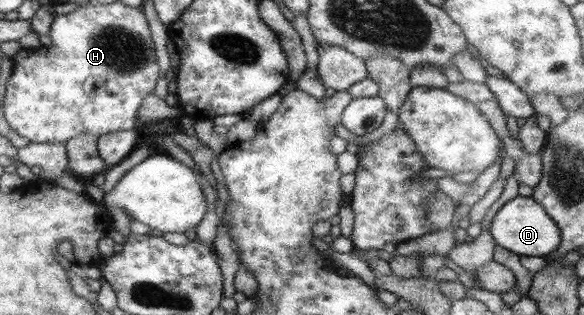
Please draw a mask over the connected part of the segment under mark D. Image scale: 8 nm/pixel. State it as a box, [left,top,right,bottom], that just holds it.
[490,196,560,257]

